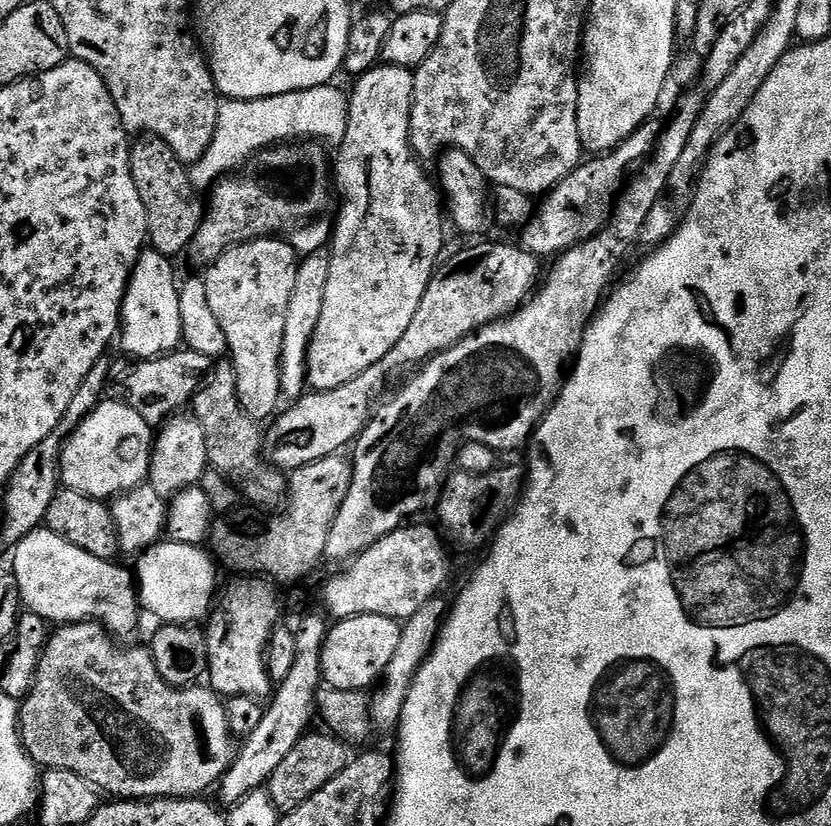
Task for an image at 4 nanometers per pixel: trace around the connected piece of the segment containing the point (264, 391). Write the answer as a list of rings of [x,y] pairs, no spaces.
[[[287,239],[251,240],[249,244],[239,244],[231,248],[229,252],[223,252],[215,264],[211,265],[210,278],[208,277],[205,281],[210,298],[210,310],[214,310],[214,318],[218,318],[218,326],[222,326],[222,332],[226,334],[230,362],[236,367],[236,395],[240,397],[241,409],[251,419],[253,416],[256,420],[266,419],[267,421],[275,417],[281,407],[282,340],[286,334],[286,316],[287,311],[290,310],[290,296],[296,292],[297,267],[298,253]]]

